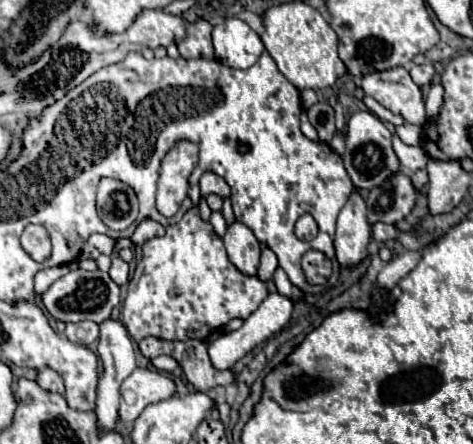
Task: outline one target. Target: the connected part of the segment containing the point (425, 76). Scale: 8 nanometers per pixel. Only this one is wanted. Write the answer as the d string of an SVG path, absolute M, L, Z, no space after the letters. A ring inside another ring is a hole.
M426 62L426 64L422 64L422 66L416 66L416 64L414 64L414 66L410 68L410 76L412 76L412 80L414 80L420 88L428 86L428 84L432 82L434 74L436 74L436 70L434 70L434 66L432 66L430 62Z

